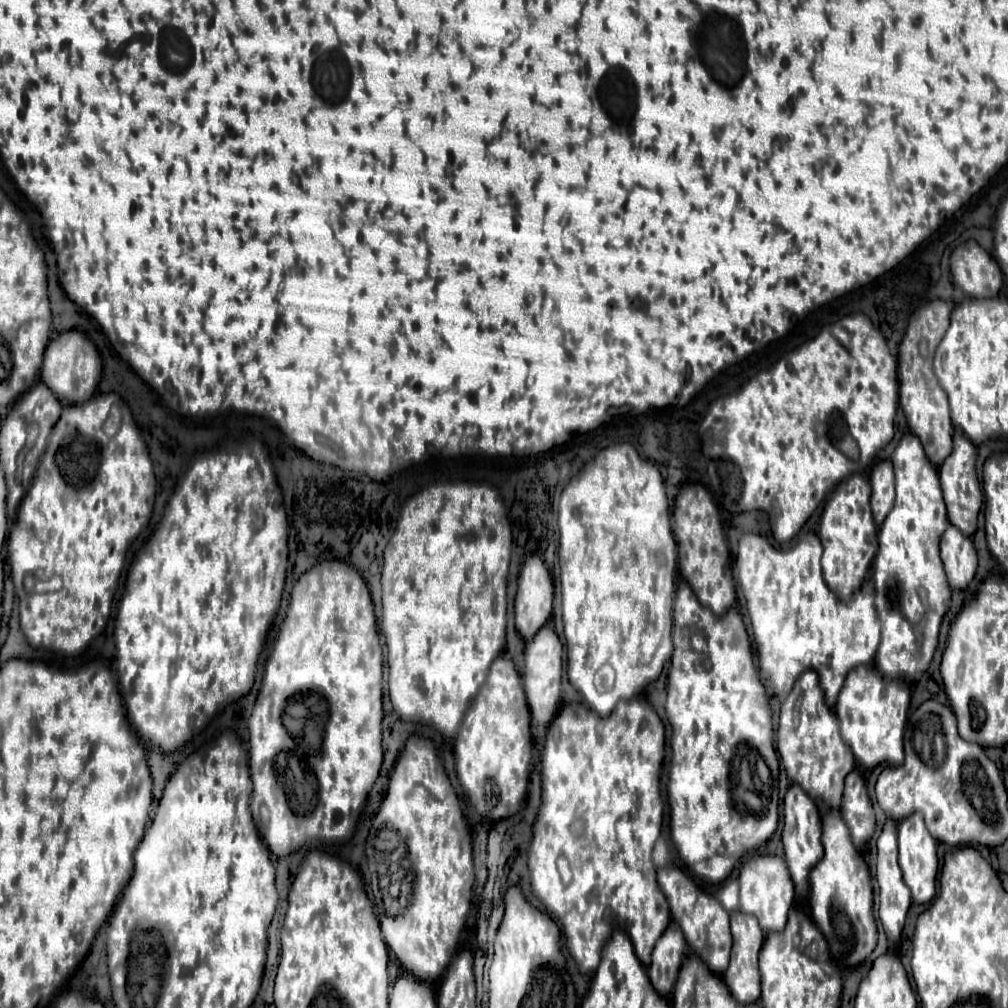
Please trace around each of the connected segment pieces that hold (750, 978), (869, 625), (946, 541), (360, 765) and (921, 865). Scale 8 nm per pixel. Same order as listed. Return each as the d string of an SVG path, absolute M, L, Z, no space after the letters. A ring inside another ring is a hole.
M739 911L731 913L731 933L733 933L733 949L731 949L729 967L723 973L723 981L729 987L729 991L737 1003L751 1005L751 1003L759 1001L759 995L761 995L761 973L759 973L757 957L759 957L765 937L763 937L763 931L761 931L757 919L753 919L753 915L743 915Z
M747 533L739 541L735 573L747 599L759 679L767 695L783 699L805 671L815 671L827 705L835 707L849 671L873 663L881 631L871 581L865 581L849 603L839 601L823 579L821 553L815 533L786 551L773 549L767 537Z
M947 525L941 537L941 559L951 589L965 591L977 571L977 555L973 549L973 541L953 525Z
M321 561L301 575L291 593L291 605L265 665L261 691L255 701L255 717L249 717L249 769L253 781L251 813L259 835L275 857L287 857L311 839L349 839L355 831L361 807L379 775L383 761L383 651L377 633L373 601L363 577L341 561ZM277 663L283 667L277 671ZM301 691L315 691L329 703L329 721L319 753L305 753L283 727L281 715L287 699ZM279 773L297 773L297 813L279 781Z
M913 813L897 825L897 841L899 841L899 863L905 875L905 885L911 889L915 903L929 903L935 897L935 879L937 879L937 845L935 839L929 835L921 813Z

